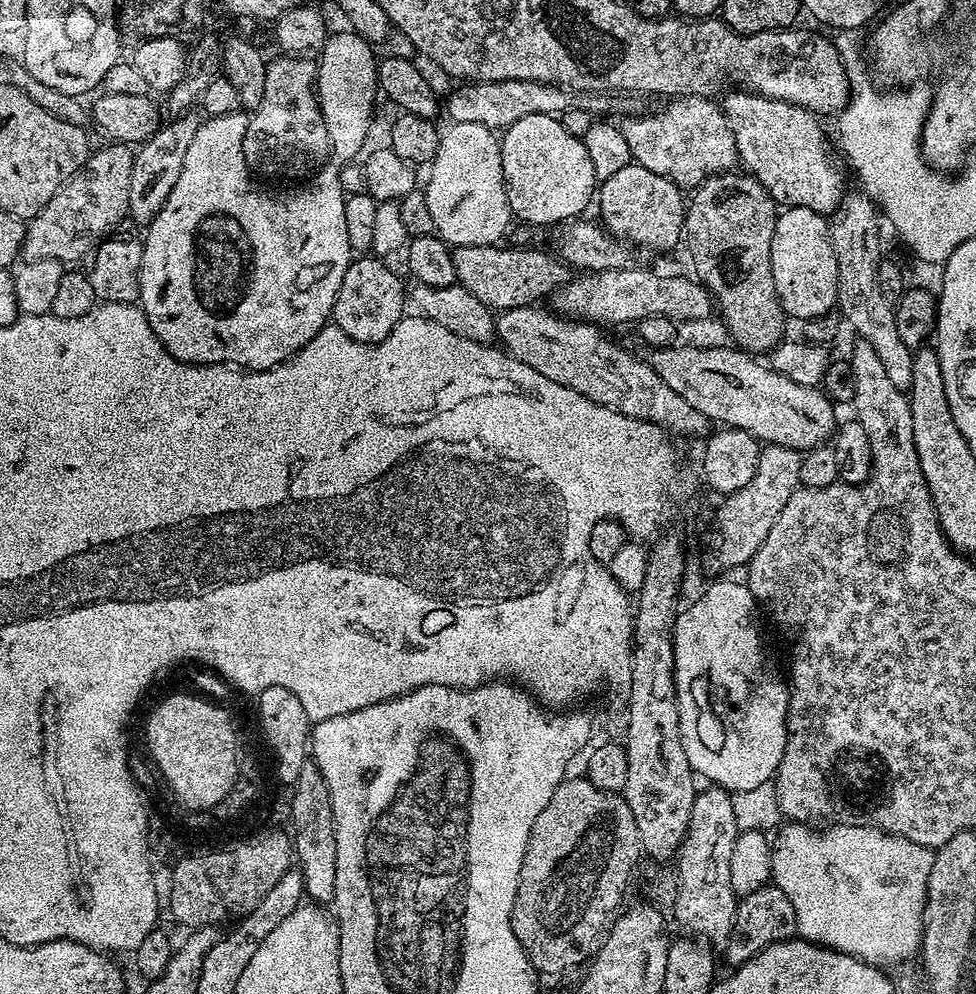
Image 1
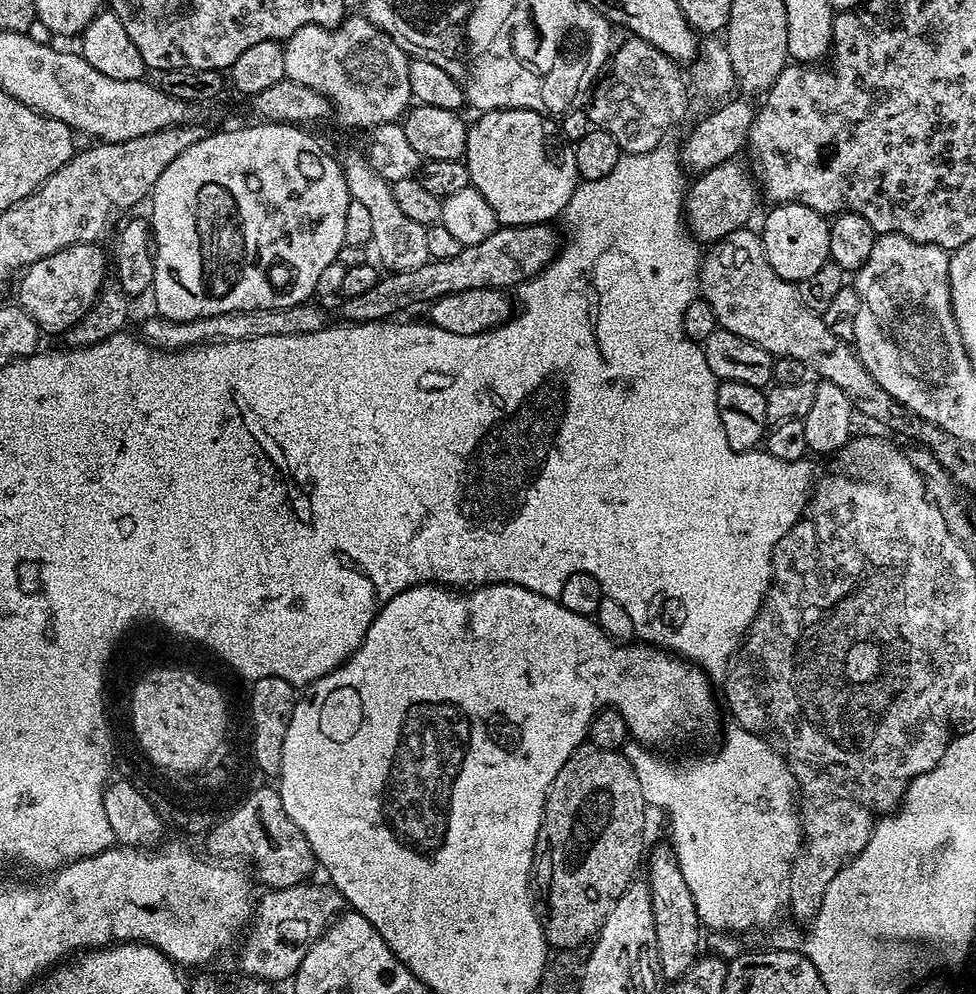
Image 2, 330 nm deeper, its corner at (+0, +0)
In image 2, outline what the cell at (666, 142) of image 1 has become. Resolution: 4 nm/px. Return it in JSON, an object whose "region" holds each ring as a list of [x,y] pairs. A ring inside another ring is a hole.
{"region":[[[634,35],[627,39],[621,48],[619,45],[613,51],[610,67],[593,87],[590,93],[592,105],[587,105],[586,111],[597,129],[614,138],[621,153],[642,154],[661,147],[667,141],[664,139],[668,131],[683,122],[688,112],[688,84],[677,61],[650,46],[650,42]]]}

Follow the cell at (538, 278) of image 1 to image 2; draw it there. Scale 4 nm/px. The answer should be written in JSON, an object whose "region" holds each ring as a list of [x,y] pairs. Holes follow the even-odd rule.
{"region":[[[739,159],[727,160],[708,172],[701,172],[695,177],[693,186],[691,183],[687,189],[684,218],[689,232],[701,245],[715,245],[740,228],[747,228],[753,223],[752,215],[755,214],[760,200],[762,201],[762,192],[753,173],[747,167],[744,169],[740,163]]]}

